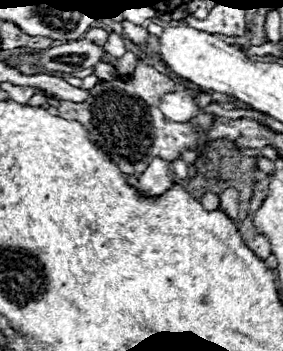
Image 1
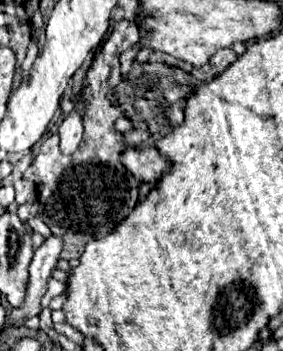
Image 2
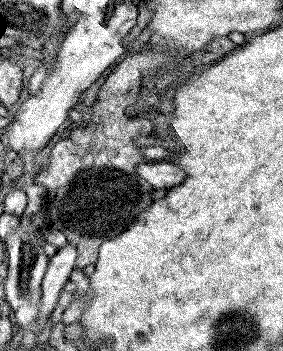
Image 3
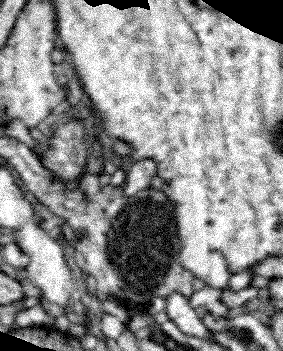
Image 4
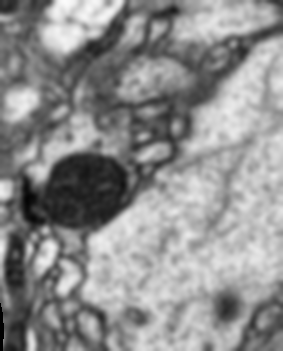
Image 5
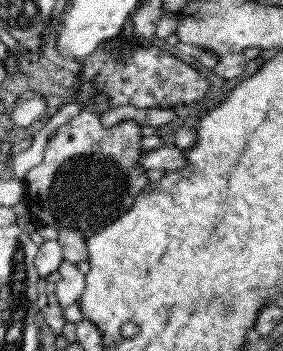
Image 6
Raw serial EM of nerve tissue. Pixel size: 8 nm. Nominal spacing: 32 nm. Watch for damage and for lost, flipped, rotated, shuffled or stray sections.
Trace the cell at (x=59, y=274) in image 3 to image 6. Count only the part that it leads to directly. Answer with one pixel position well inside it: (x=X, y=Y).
(x=50, y=255)

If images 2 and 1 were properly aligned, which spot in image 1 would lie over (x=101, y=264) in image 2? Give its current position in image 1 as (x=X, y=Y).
(x=54, y=135)

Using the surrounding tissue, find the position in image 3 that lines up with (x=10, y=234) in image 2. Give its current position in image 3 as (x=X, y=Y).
(x=24, y=246)

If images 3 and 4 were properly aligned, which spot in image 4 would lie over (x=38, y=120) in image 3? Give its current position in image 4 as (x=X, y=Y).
(x=50, y=271)

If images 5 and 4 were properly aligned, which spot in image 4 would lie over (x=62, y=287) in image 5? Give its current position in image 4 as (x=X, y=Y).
(x=217, y=275)

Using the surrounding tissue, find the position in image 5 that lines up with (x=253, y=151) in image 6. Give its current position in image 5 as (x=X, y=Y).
(x=256, y=151)

